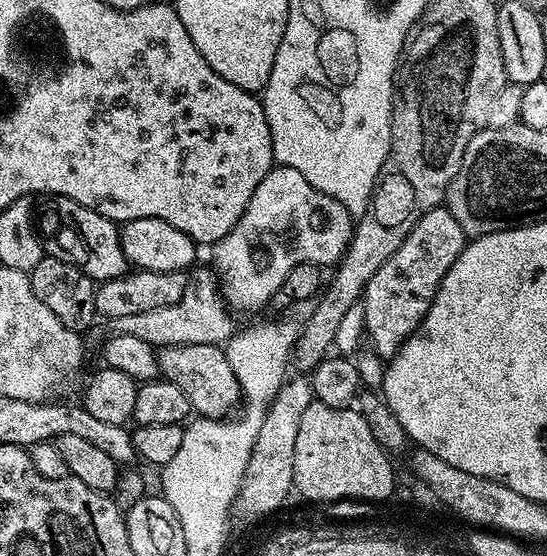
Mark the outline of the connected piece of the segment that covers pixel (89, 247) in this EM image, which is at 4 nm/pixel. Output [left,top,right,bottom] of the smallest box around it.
[38,195,130,281]

